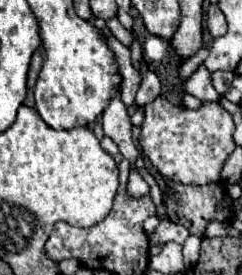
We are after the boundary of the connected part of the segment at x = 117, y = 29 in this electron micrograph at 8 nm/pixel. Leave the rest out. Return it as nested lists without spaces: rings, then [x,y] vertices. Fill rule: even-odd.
[[[117,16],[109,19],[106,24],[113,36],[116,37],[127,48],[130,48],[132,42],[132,33],[121,25]]]

